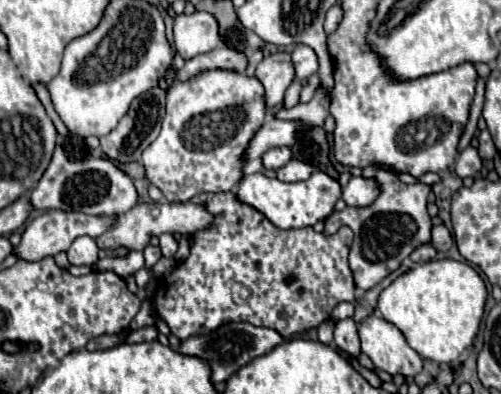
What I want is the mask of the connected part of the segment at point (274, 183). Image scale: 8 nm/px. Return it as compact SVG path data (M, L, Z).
M255 172L255 174L245 174L235 186L233 194L239 202L259 210L275 226L287 230L287 228L313 226L315 222L325 220L333 212L335 202L341 198L341 186L325 172L315 172L309 180L301 184L285 184L277 178L267 178L263 172Z

